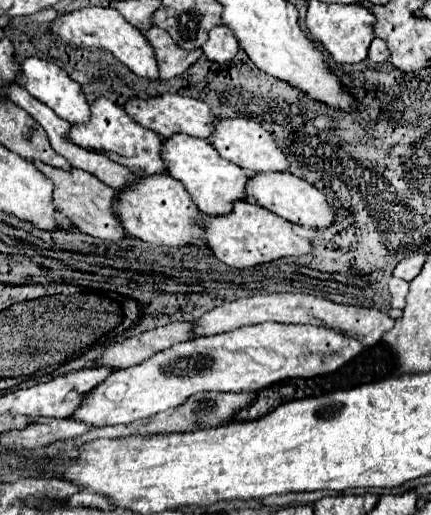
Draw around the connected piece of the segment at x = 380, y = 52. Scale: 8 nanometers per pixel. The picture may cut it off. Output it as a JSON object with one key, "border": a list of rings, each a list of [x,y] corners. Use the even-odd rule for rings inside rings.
{"border":[[[375,38],[375,40],[371,42],[371,46],[369,46],[369,56],[367,56],[367,60],[369,60],[369,62],[385,62],[387,58],[389,58],[387,44],[385,44],[383,40]]]}

